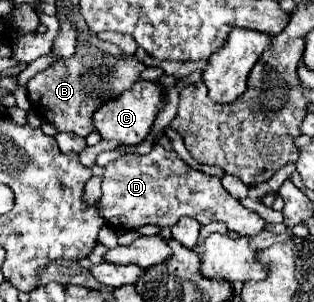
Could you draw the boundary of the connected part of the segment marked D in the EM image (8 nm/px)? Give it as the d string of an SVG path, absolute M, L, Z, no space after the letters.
M159 144L145 156L123 154L105 166L103 194L99 198L99 214L113 228L137 230L141 226L173 226L179 218L197 218L201 212L211 212L215 222L223 222L227 230L253 236L263 230L263 218L247 210L223 186L221 178L203 174L187 166L175 152L167 152Z

